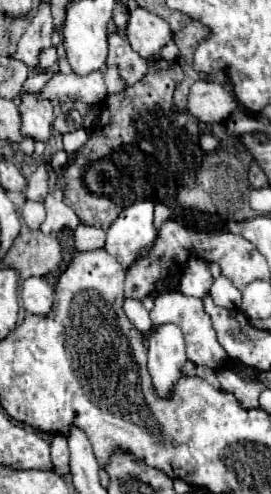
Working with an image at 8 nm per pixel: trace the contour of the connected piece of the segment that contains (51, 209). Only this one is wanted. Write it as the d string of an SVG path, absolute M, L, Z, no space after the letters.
M56 173L50 175L50 191L48 191L48 197L44 201L46 221L42 223L40 231L46 235L52 231L60 231L64 227L76 229L80 225L80 219L76 217L76 213L62 201L62 191L56 187L54 181L56 181Z

